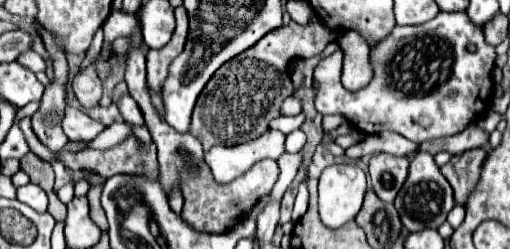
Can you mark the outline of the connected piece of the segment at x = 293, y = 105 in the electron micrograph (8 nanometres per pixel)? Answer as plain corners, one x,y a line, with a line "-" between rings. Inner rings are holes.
289,96
281,106
283,116
297,116
299,112
301,112
301,102
295,96

